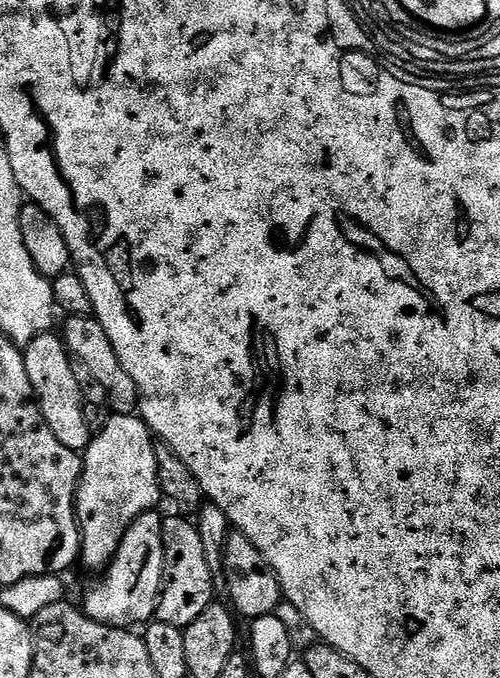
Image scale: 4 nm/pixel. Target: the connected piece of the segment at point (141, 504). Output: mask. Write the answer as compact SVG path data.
M112 414L93 435L83 453L84 473L76 491L76 521L80 524L80 560L88 568L103 570L116 556L130 526L143 512L161 503L156 444L152 429L139 415Z

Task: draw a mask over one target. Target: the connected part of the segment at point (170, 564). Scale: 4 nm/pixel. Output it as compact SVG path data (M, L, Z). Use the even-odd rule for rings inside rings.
M170 514L162 522L162 546L164 547L164 582L160 590L160 602L156 606L155 619L170 622L170 626L188 628L202 610L214 602L212 580L214 573L206 562L206 550L202 550L202 538L195 523L187 515Z

